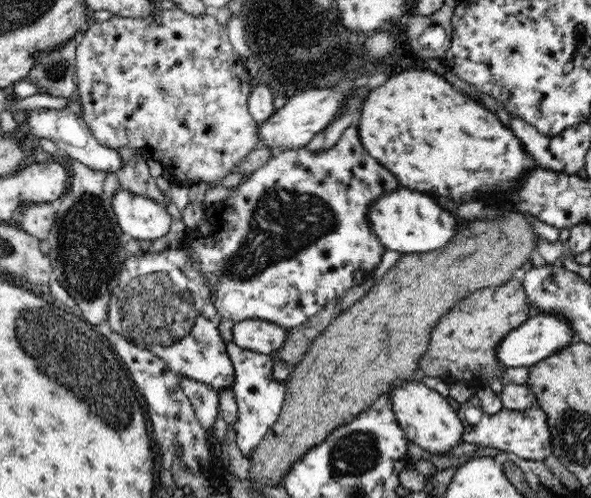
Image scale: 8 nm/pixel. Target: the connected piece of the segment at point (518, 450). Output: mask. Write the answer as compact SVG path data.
M476 396L461 403L457 415L463 423L462 442L490 446L502 452L513 453L525 460L543 461L551 456L551 435L547 426L547 415L539 407L529 410L503 409L497 414L487 415L481 409L481 403Z

